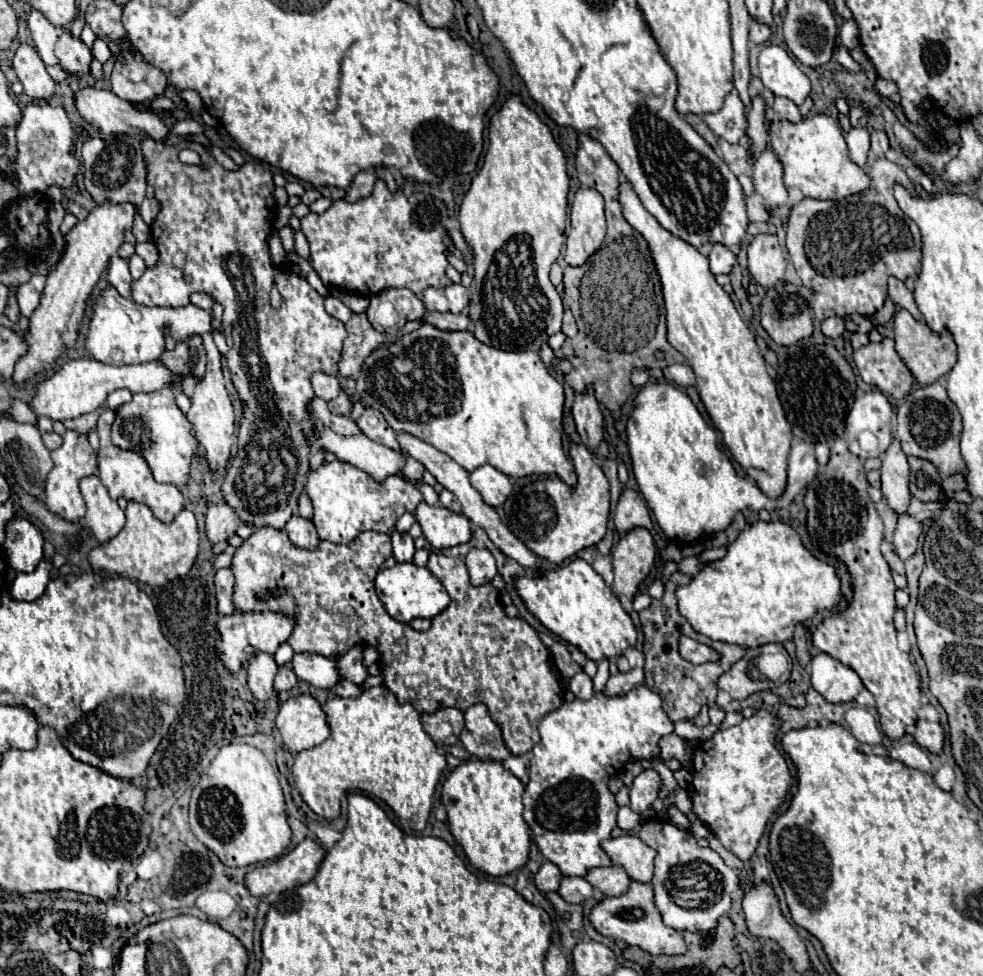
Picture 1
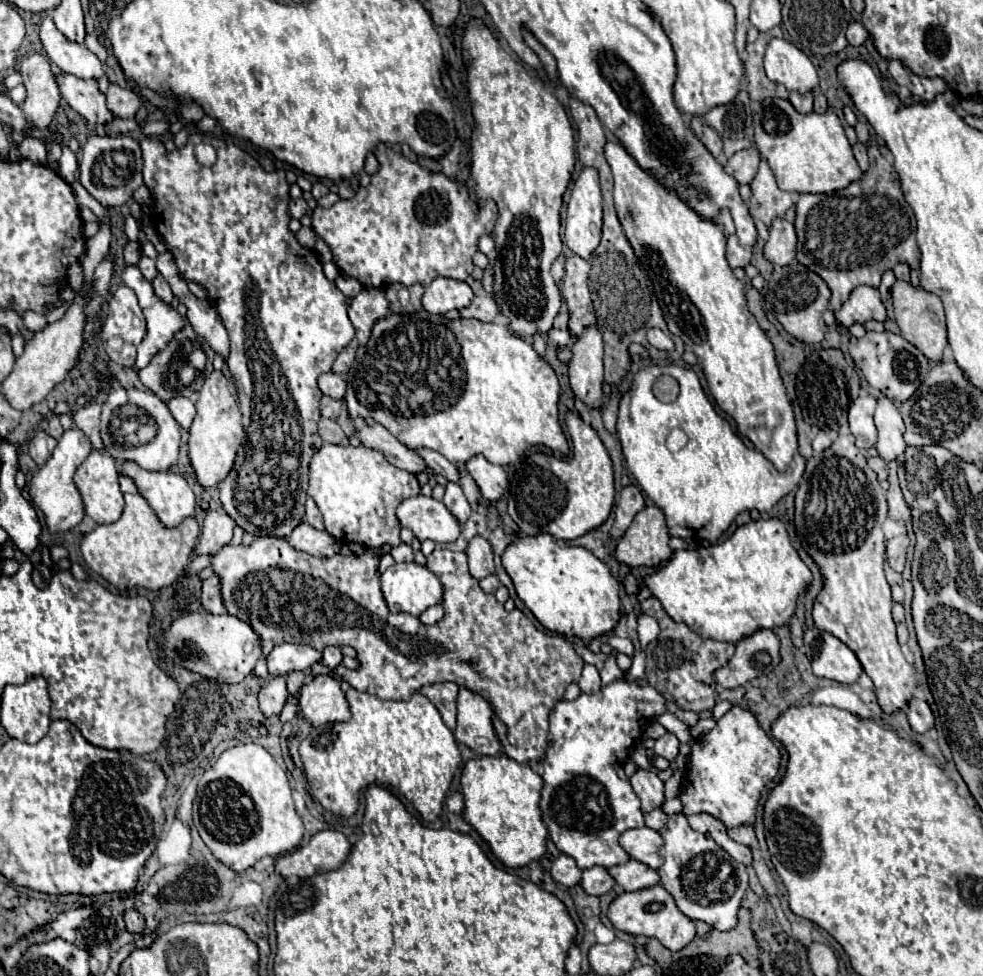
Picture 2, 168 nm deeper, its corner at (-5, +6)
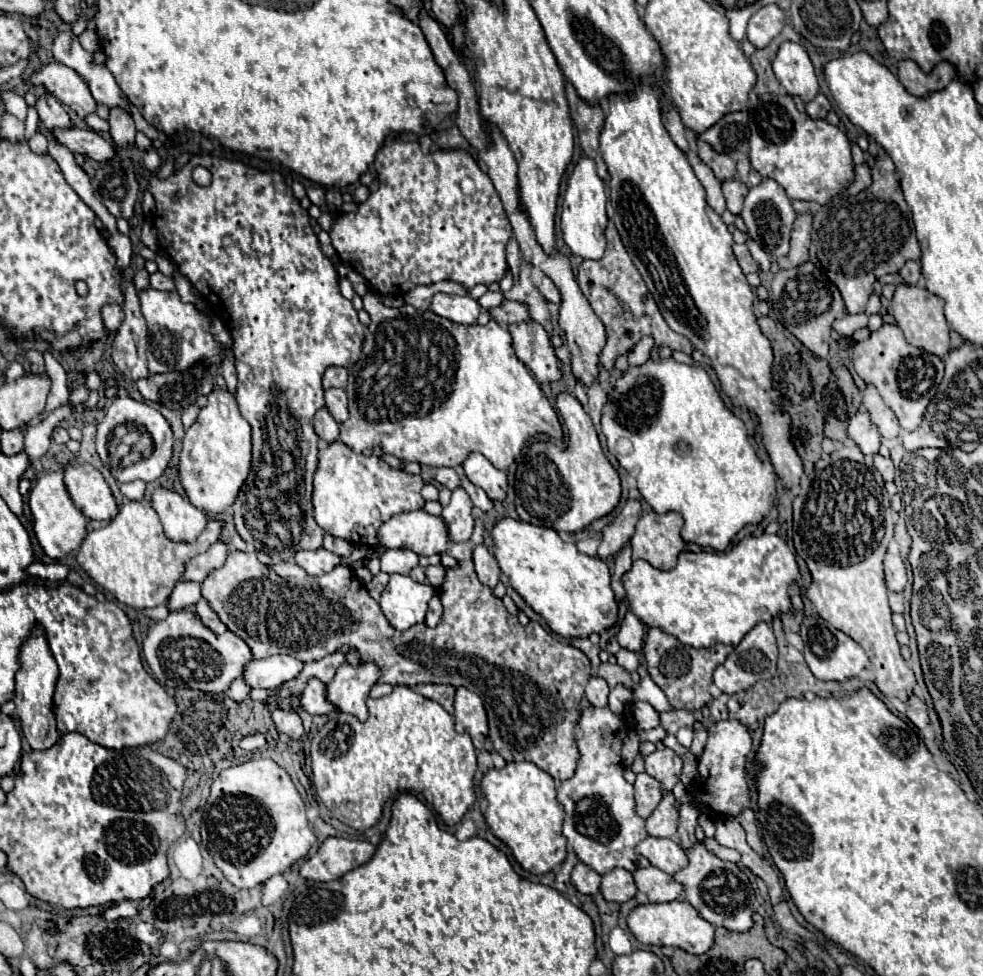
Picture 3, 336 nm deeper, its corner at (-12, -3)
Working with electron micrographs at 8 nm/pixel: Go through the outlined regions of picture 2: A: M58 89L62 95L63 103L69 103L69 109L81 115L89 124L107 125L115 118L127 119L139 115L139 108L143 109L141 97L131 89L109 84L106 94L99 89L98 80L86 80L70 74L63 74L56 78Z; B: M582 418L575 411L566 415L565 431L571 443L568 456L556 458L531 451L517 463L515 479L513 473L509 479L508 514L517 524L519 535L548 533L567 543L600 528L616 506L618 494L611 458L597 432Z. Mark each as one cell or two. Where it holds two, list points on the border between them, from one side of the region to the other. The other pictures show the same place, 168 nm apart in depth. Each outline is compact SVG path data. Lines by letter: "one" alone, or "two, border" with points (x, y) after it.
A: two, border (106, 94), (106, 106), (115, 117)
B: one

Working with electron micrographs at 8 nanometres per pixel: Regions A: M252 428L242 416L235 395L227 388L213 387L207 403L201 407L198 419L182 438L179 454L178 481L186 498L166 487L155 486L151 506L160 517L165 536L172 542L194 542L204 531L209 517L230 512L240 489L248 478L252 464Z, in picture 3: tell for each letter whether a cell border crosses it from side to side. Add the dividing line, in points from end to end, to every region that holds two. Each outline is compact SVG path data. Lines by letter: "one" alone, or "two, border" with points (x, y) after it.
A: two, border (187, 497), (193, 505), (208, 517)

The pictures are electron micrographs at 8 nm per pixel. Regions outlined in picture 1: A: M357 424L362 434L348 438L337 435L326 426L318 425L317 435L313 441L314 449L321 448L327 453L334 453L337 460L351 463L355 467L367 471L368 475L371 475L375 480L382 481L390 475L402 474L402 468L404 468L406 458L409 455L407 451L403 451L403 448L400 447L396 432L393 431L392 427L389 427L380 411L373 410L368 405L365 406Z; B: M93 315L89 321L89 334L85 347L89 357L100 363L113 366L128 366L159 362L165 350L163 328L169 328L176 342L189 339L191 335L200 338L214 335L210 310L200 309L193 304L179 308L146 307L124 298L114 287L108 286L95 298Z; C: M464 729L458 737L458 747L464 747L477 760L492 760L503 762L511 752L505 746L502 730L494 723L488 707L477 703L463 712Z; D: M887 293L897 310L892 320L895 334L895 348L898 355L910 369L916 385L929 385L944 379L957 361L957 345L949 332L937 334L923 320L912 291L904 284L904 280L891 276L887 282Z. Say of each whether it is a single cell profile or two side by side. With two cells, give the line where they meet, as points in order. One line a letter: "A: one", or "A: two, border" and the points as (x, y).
A: two, border (362, 434), (366, 434), (376, 442), (396, 450), (405, 458)
B: one
C: one
D: two, border (897, 308), (903, 307), (916, 318), (922, 319)

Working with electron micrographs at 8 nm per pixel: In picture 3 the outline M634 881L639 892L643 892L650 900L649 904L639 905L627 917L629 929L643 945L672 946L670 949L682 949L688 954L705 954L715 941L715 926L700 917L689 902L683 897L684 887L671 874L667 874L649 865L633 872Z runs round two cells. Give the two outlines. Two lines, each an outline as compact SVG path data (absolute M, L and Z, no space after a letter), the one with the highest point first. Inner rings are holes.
M649 865L633 872L634 881L639 892L643 892L650 903L672 902L683 899L684 887L671 874L667 874Z
M684 898L672 902L639 905L627 917L627 924L632 935L643 945L654 944L663 949L672 946L670 949L682 949L688 954L705 954L715 941L715 926L701 918L697 910Z

